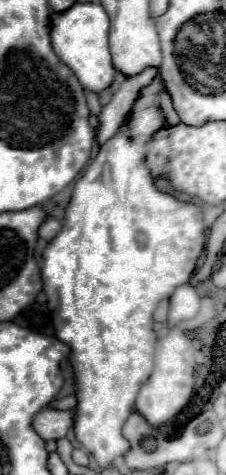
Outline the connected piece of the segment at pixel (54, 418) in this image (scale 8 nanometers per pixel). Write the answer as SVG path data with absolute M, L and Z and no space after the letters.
M42 409L34 419L32 419L34 431L44 439L60 439L66 435L66 431L72 427L72 411L56 411L56 409Z

